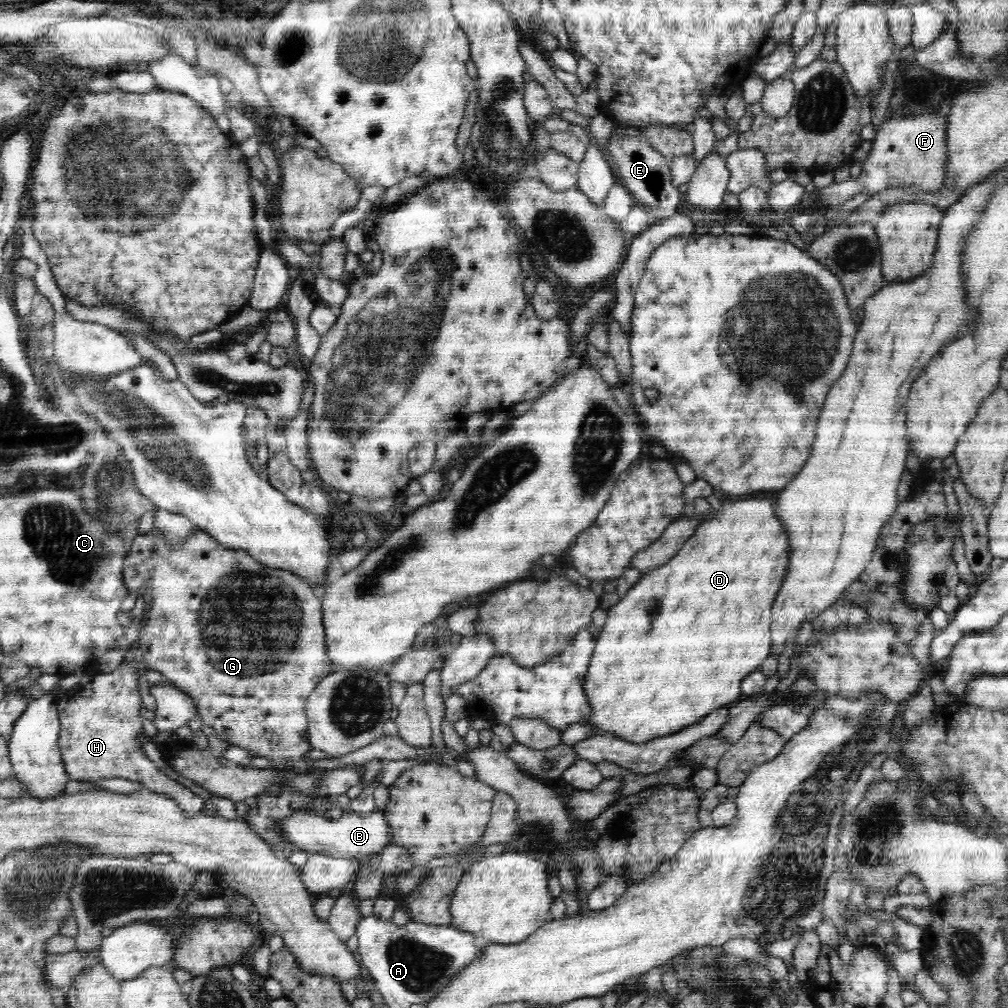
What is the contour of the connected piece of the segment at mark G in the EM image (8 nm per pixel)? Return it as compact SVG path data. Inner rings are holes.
M156 529L150 533L138 535L134 540L131 550L126 554L123 562L123 580L128 586L128 593L132 594L136 588L140 588L141 591L147 591L151 595L150 617L143 622L145 629L140 632L138 641L140 651L144 655L144 663L149 669L162 673L167 684L174 685L194 699L198 718L202 720L203 724L212 726L220 739L248 750L255 758L264 757L272 760L274 766L269 768L272 771L314 773L316 779L319 779L321 774L327 771L314 770L309 767L314 760L310 760L308 757L308 752L312 750L312 747L310 747L307 735L308 719L305 709L307 696L325 676L332 672L326 650L321 595L315 592L310 583L293 572L272 568L254 560L248 551L225 548L205 531L195 530L182 547L172 547Z

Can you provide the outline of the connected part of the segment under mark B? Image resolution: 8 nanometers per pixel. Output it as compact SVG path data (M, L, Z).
M296 811L279 822L279 830L294 849L308 854L320 853L334 858L352 859L359 863L372 861L374 856L389 844L389 826L382 811L374 811L362 816L354 812L344 812L339 819L325 818L314 812Z

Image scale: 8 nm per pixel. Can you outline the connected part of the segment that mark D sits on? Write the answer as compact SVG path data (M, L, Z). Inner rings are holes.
M742 498L736 502L726 502L720 510L714 512L718 518L704 520L698 530L686 540L684 548L678 551L666 564L643 574L636 585L619 602L607 610L607 618L600 636L594 648L594 654L590 658L586 678L584 678L584 692L590 703L591 716L586 720L588 725L593 726L593 734L611 734L622 740L637 745L644 744L649 740L668 736L688 728L703 716L710 714L725 704L736 702L741 695L741 682L750 672L760 668L761 663L768 658L771 652L770 622L772 622L772 606L782 586L782 580L788 570L790 562L790 540L782 526L782 522L774 514L775 502L770 498Z

